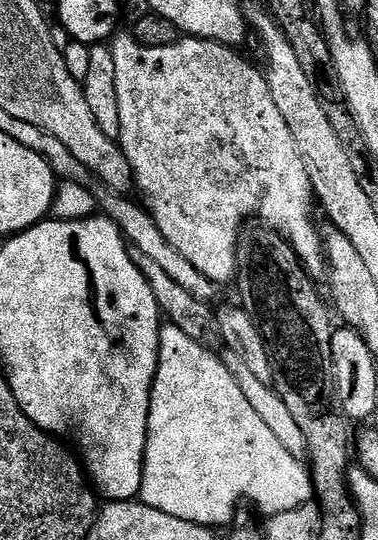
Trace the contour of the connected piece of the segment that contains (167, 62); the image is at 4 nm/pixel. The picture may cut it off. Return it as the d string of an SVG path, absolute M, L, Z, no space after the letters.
M117 35L111 41L110 47L114 54L114 71L116 85L118 85L118 118L120 119L120 139L118 141L121 150L126 154L126 162L130 162L130 170L134 181L135 191L140 191L139 199L143 207L152 215L152 221L162 230L166 242L198 270L198 274L206 274L211 284L223 286L237 279L238 276L238 249L242 244L242 229L245 227L244 220L251 216L257 216L257 221L263 222L267 227L279 232L285 240L291 244L304 267L313 274L323 273L326 268L324 258L324 238L321 229L316 229L316 220L312 217L314 208L314 195L311 186L310 174L303 165L302 157L298 154L294 136L286 121L282 118L281 111L274 104L271 97L270 86L263 71L260 72L244 56L239 56L235 47L220 44L217 40L198 40L195 38L180 38L176 43L161 48L147 48L137 42L135 35Z

